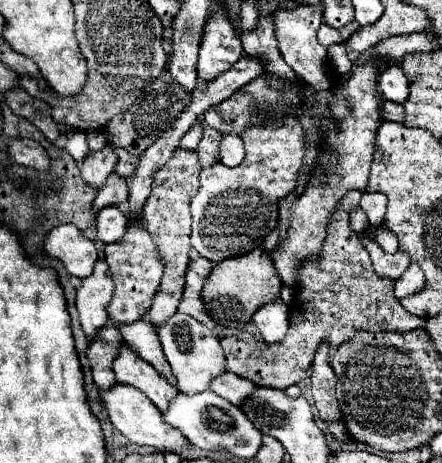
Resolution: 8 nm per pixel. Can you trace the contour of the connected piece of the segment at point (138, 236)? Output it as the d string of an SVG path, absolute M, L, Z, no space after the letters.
M125 212L125 216L127 216L125 236L105 246L105 260L109 264L109 270L115 282L115 292L111 302L107 304L107 314L109 314L109 320L113 320L115 324L133 324L149 312L153 304L153 296L159 290L163 268L165 268L165 262L157 250L155 240L151 240L151 234L145 228L143 218L131 218L129 212Z

